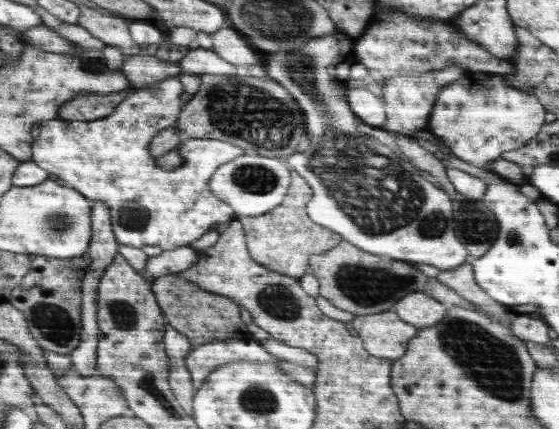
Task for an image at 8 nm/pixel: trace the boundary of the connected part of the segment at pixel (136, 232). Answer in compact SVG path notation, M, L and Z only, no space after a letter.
M178 76L161 82L131 86L127 98L114 109L110 116L92 121L49 120L34 134L33 159L38 166L56 174L66 185L75 188L93 201L109 206L111 227L119 244L132 248L159 246L164 251L189 246L203 234L224 222L235 219L232 207L212 194L208 183L214 171L225 162L234 160L245 152L230 142L214 138L189 138L178 145L183 164L173 170L164 170L155 165L149 153L149 144L161 130L173 126L184 104L180 95L184 92Z

